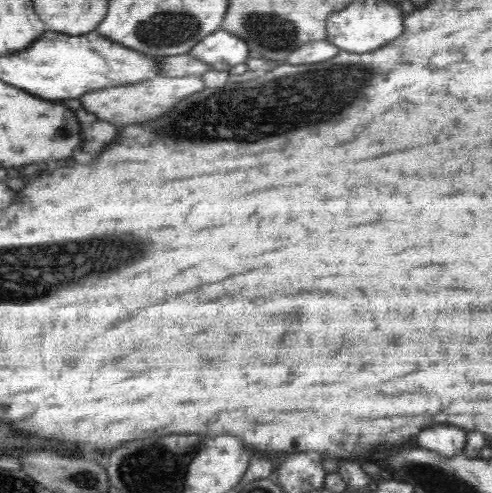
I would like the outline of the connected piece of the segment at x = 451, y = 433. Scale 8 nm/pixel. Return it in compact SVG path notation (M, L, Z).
M430 426L420 432L416 442L428 450L440 453L443 457L454 456L465 447L466 434L458 426Z

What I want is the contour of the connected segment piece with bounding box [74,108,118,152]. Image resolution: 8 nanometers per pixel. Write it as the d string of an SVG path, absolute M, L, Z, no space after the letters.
M84 108L74 113L80 128L84 130L84 152L100 152L104 150L104 146L108 146L108 142L112 142L112 138L116 138L118 127L115 124L100 120Z

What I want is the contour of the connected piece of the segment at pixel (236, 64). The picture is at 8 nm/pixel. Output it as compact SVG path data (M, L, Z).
M216 30L208 34L189 53L214 70L224 69L230 72L244 68L249 57L246 42L227 30Z

